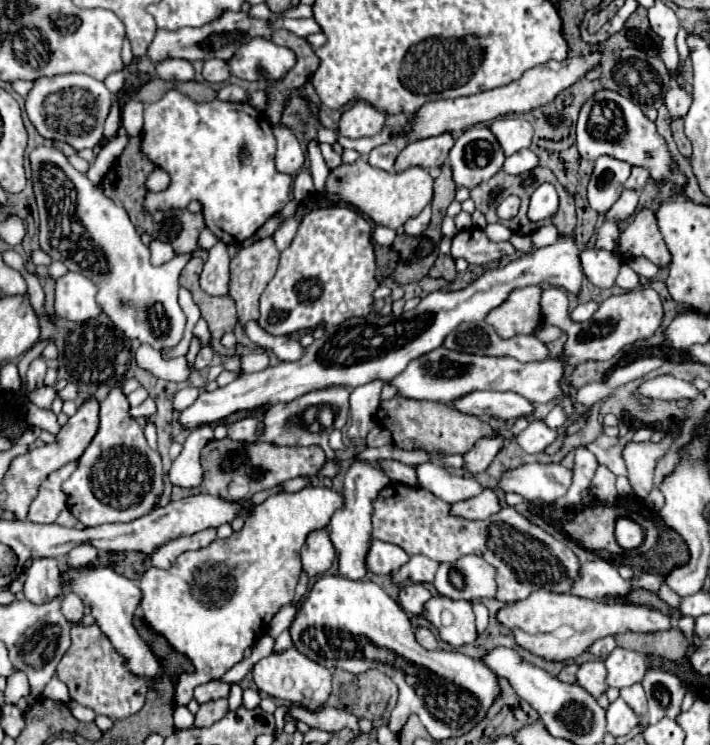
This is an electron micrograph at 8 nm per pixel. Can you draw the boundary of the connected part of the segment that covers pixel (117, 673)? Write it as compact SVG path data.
M97 625L71 627L71 647L57 665L57 677L67 685L73 701L111 719L127 719L129 715L135 715L143 707L147 695L147 683L125 669L121 655Z

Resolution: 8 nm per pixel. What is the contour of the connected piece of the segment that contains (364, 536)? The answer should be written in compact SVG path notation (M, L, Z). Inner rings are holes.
M361 461L353 463L345 475L345 489L343 489L343 497L345 497L345 507L341 511L337 511L329 523L329 537L331 543L335 547L337 553L337 561L339 561L339 573L347 579L359 581L365 577L367 567L365 567L365 555L369 553L369 543L371 543L371 501L377 497L377 493L387 487L391 483L391 479L375 467L369 467Z

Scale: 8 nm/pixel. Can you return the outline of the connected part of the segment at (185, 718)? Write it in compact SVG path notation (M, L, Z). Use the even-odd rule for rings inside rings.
M175 707L175 727L177 729L191 729L193 727L193 715L187 707Z

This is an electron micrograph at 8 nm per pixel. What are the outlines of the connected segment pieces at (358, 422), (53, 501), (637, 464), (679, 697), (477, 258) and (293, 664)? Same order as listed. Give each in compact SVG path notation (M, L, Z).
M373 379L373 383L365 383L351 391L349 411L353 423L349 427L349 437L355 441L355 451L365 449L365 437L369 429L375 425L375 411L381 401L381 389L383 389L383 381Z
M67 463L61 469L53 471L43 485L39 487L39 495L29 507L27 519L35 523L55 523L57 515L65 509L65 495L61 491L61 483L75 471L77 463Z
M665 435L661 441L629 441L623 447L623 459L629 471L629 481L633 491L643 499L653 489L653 475L657 461L667 453L669 445L673 443L671 435Z
M649 669L643 679L643 689L649 701L649 723L657 723L663 717L677 719L687 687L663 669Z
M471 227L467 231L459 231L451 245L453 259L467 259L469 265L487 265L493 261L501 261L507 255L513 255L515 247L509 241L493 243L487 239L483 229Z
M295 647L287 649L281 655L271 653L269 657L261 659L255 667L253 667L253 679L259 687L259 691L265 691L271 697L277 699L289 699L293 703L301 703L303 709L307 711L319 711L323 709L325 701L331 695L331 687L333 687L333 677L331 671L307 657L303 657Z

